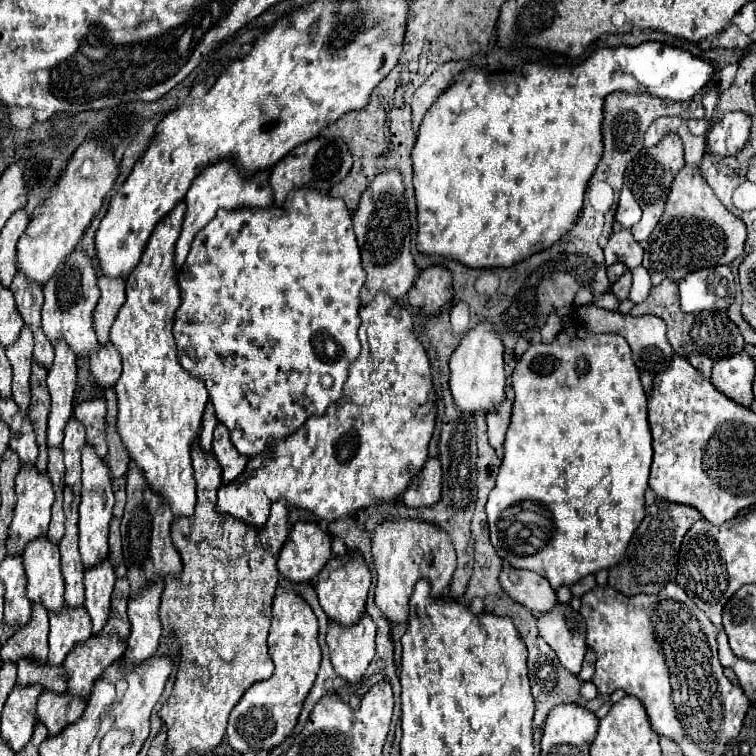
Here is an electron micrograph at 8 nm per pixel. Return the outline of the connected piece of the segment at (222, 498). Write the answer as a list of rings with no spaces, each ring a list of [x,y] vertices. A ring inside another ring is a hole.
[[[378,296],[368,306],[360,308],[360,320],[358,336],[362,352],[350,364],[350,376],[344,382],[342,398],[332,404],[324,416],[312,416],[306,420],[290,440],[278,440],[274,452],[250,458],[240,480],[224,484],[218,490],[218,502],[214,508],[218,514],[228,514],[248,526],[262,528],[270,516],[272,504],[284,498],[290,510],[306,510],[318,520],[334,522],[356,516],[360,510],[366,510],[376,502],[386,504],[398,500],[418,472],[422,472],[428,460],[428,442],[434,432],[436,404],[430,362],[412,332],[412,316],[388,296]]]

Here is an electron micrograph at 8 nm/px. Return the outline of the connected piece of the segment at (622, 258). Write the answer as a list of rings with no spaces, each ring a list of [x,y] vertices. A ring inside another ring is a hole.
[[[618,230],[610,236],[608,244],[604,246],[604,258],[606,258],[606,266],[622,262],[632,270],[642,264],[642,248],[634,240],[630,230]]]

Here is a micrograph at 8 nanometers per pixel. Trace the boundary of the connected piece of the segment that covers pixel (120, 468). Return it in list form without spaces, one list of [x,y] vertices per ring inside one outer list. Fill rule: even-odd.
[[[110,388],[110,392],[104,392],[106,398],[106,440],[108,440],[108,456],[106,456],[106,464],[110,468],[110,478],[122,478],[128,472],[128,456],[126,450],[122,448],[122,442],[118,440],[118,434],[114,432],[114,420],[116,420],[116,394],[114,388]]]

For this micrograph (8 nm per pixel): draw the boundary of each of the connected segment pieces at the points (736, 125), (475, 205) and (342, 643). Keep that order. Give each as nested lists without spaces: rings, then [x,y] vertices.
[[[730,112],[712,124],[704,136],[704,144],[716,158],[738,156],[750,142],[750,126],[752,118],[746,112]]]
[[[642,42],[640,46],[620,46],[620,48],[600,48],[594,54],[590,54],[582,64],[564,68],[564,66],[546,65],[543,62],[528,63],[528,70],[525,74],[518,74],[515,71],[498,71],[497,73],[482,72],[476,68],[468,68],[462,76],[458,76],[458,84],[434,104],[420,130],[418,130],[418,140],[412,150],[412,168],[414,168],[414,192],[416,192],[416,210],[418,210],[418,238],[416,246],[420,254],[426,256],[442,256],[456,260],[464,264],[466,268],[510,268],[540,250],[550,248],[554,242],[558,242],[564,234],[572,230],[576,224],[580,212],[582,212],[582,200],[584,200],[584,190],[588,186],[590,176],[594,174],[598,160],[602,156],[602,108],[604,108],[604,98],[608,94],[616,92],[630,92],[630,94],[650,94],[662,100],[672,100],[672,102],[688,102],[698,94],[710,80],[716,78],[718,66],[714,62],[708,62],[704,58],[696,58],[686,50],[664,46],[660,42]]]
[[[368,614],[360,618],[358,624],[344,628],[336,622],[330,622],[326,644],[330,648],[330,660],[334,672],[350,686],[362,682],[364,672],[368,670],[374,658],[374,636],[376,626]]]

